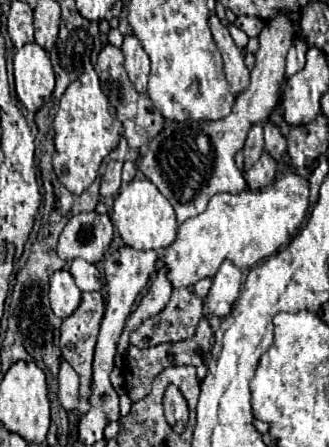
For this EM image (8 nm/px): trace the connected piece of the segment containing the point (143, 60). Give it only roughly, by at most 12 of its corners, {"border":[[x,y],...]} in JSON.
{"border":[[125,35],[125,71],[139,93],[147,91],[149,57],[139,39]]}

